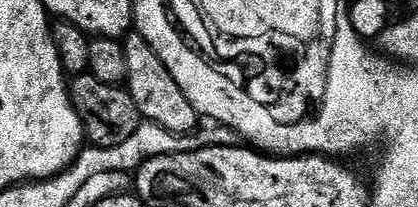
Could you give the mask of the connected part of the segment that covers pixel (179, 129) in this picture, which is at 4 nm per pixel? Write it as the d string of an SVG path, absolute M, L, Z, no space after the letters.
M136 32L126 34L123 45L127 56L127 76L124 85L131 100L135 100L135 108L139 108L142 119L167 128L167 132L193 134L199 121L197 109L191 104L191 100L187 100L183 88L175 84L171 72L167 72L167 64L159 60L159 56L147 44L142 34Z

